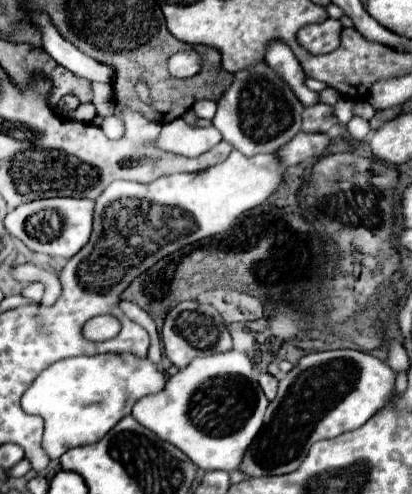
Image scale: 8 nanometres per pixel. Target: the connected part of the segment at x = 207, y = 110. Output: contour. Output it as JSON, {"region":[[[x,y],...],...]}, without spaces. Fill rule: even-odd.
{"region":[[[199,100],[195,102],[195,112],[199,114],[199,118],[213,118],[215,116],[215,110],[217,110],[217,104],[213,100]]]}

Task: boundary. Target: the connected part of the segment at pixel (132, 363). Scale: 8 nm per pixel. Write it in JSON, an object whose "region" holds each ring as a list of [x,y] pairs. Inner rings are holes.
{"region":[[[129,352],[65,358],[39,374],[23,394],[21,408],[45,420],[43,448],[51,460],[57,460],[75,446],[101,440],[123,416],[131,414],[139,398],[161,392],[163,384],[167,384],[167,378],[159,364],[153,364],[149,358],[131,356]]]}

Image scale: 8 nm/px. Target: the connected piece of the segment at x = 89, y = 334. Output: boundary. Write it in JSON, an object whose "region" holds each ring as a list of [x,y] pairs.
{"region":[[[95,316],[83,326],[83,336],[93,342],[111,340],[119,332],[119,320],[115,316]]]}

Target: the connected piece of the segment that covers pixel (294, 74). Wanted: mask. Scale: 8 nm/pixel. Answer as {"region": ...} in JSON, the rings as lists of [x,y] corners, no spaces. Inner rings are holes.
{"region":[[[273,42],[269,46],[265,62],[295,92],[299,102],[303,102],[305,106],[317,104],[317,92],[313,92],[305,86],[305,72],[303,72],[303,68],[299,68],[299,62],[295,60],[293,52],[283,42]]]}

